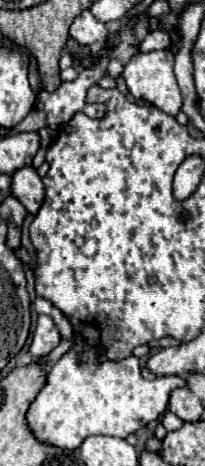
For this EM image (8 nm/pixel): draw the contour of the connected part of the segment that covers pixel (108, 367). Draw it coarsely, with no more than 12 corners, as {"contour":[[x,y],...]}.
{"contour":[[70,350],[26,412],[42,444],[126,438],[166,412],[180,376]]}

